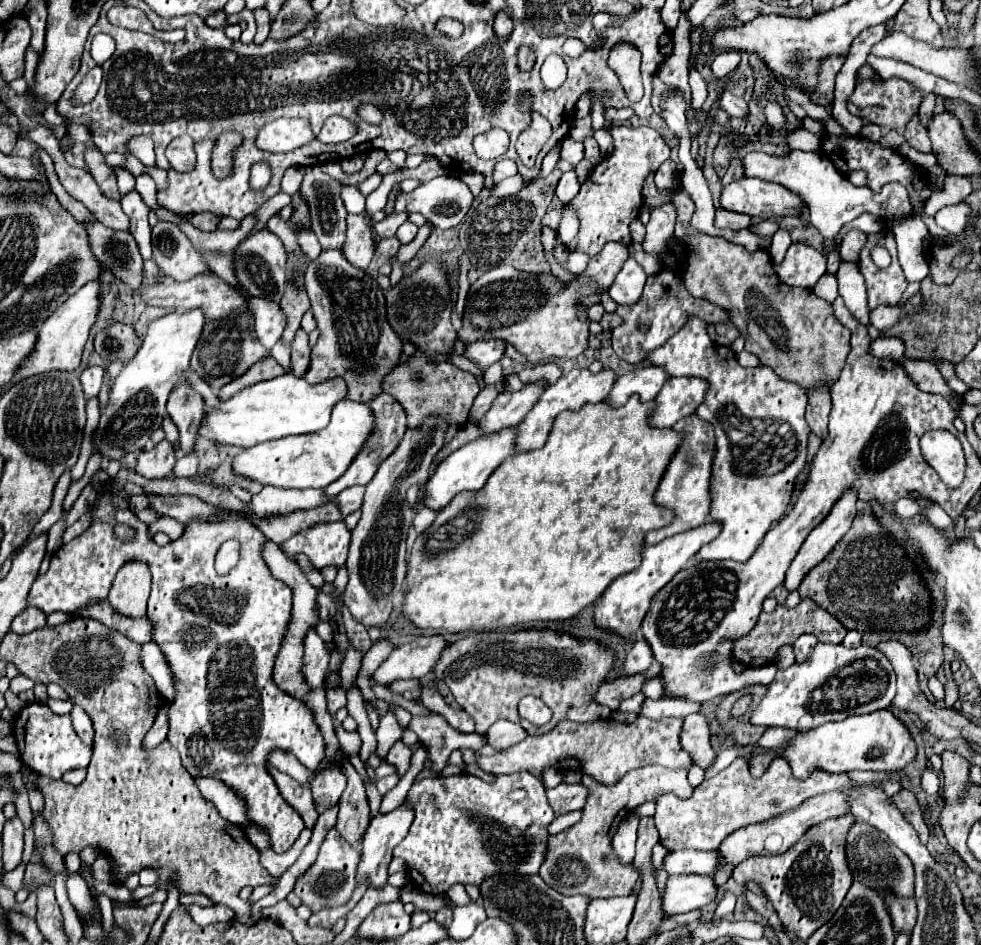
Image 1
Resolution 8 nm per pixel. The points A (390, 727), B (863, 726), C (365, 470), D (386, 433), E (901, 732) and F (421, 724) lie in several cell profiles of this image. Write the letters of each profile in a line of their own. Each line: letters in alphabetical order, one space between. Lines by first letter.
A
B E
C D
F

